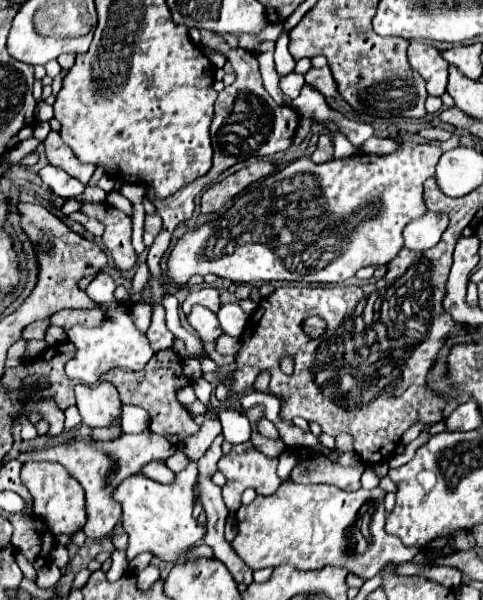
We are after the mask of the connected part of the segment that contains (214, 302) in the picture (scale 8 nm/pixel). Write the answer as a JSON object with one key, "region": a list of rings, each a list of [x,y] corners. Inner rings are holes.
{"region":[[[203,287],[203,289],[199,289],[199,291],[191,291],[187,297],[185,297],[185,301],[183,301],[183,311],[185,311],[185,315],[191,311],[191,307],[195,305],[195,303],[201,303],[201,305],[205,305],[205,307],[209,307],[211,311],[219,311],[219,307],[221,307],[221,303],[219,303],[219,291],[215,289],[215,287]]]}

